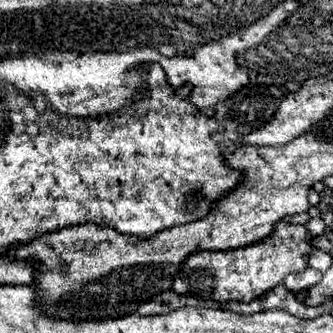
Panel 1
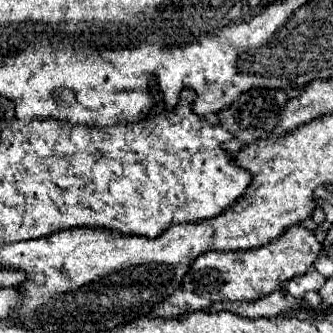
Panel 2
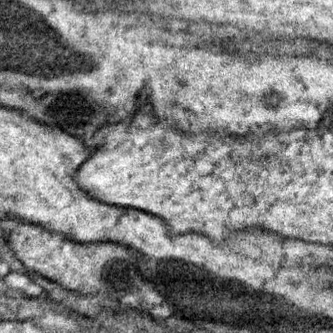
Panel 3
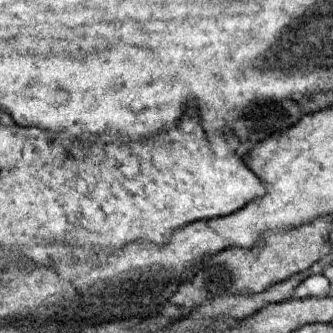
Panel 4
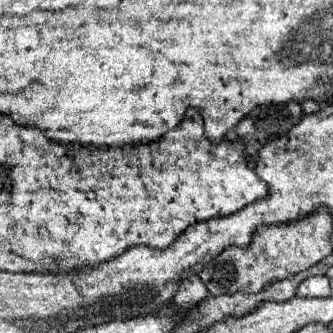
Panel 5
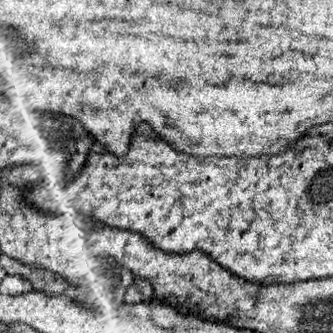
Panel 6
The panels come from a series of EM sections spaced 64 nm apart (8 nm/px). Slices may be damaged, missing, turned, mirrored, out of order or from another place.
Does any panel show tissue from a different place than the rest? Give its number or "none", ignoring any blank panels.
none

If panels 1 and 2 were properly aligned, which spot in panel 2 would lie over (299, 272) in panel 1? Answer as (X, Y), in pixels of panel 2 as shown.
(300, 275)

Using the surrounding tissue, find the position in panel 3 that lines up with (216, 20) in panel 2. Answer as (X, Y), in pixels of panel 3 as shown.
(119, 15)

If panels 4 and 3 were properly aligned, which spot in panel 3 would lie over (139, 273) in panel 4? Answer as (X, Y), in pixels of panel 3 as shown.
(194, 272)

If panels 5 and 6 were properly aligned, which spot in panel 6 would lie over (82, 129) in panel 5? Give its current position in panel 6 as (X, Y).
(253, 134)

